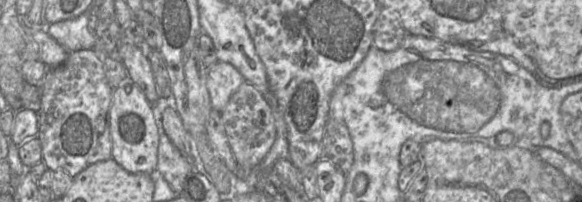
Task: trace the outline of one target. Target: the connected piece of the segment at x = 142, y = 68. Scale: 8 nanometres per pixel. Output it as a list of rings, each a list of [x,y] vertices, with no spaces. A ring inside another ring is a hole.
[[[128,43],[121,44],[119,56],[127,69],[128,77],[141,88],[150,102],[156,102],[159,96],[148,57],[139,47]]]

